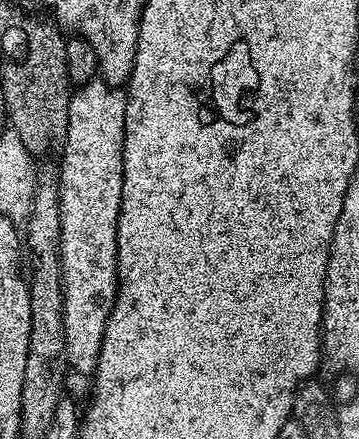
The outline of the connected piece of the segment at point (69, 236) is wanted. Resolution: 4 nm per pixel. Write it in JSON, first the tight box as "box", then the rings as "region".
{"box":[60,80,126,375],"region":[[[93,80],[73,93],[68,105],[68,131],[62,143],[64,159],[60,162],[60,267],[62,268],[62,328],[65,354],[69,367],[80,374],[95,375],[98,354],[102,352],[102,336],[106,322],[116,303],[116,229],[122,204],[124,179],[124,117],[126,94],[123,89]]]}

